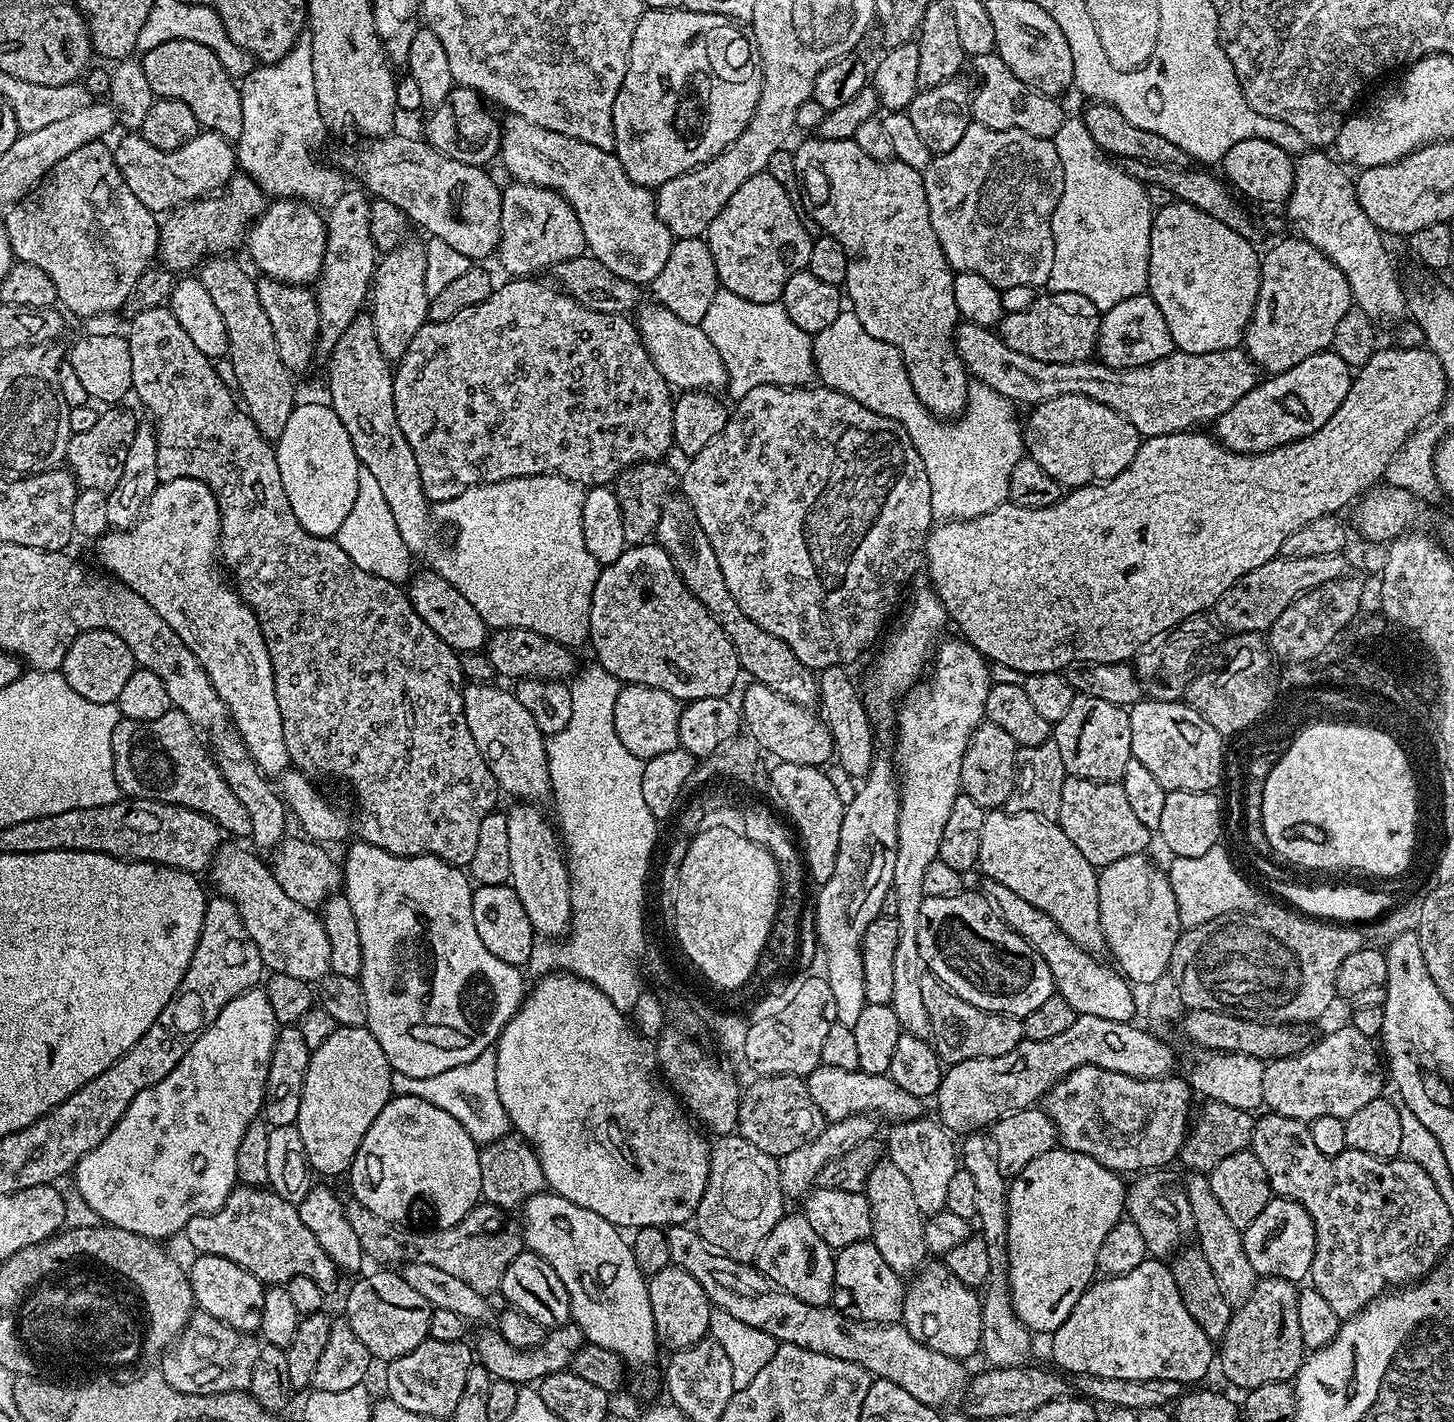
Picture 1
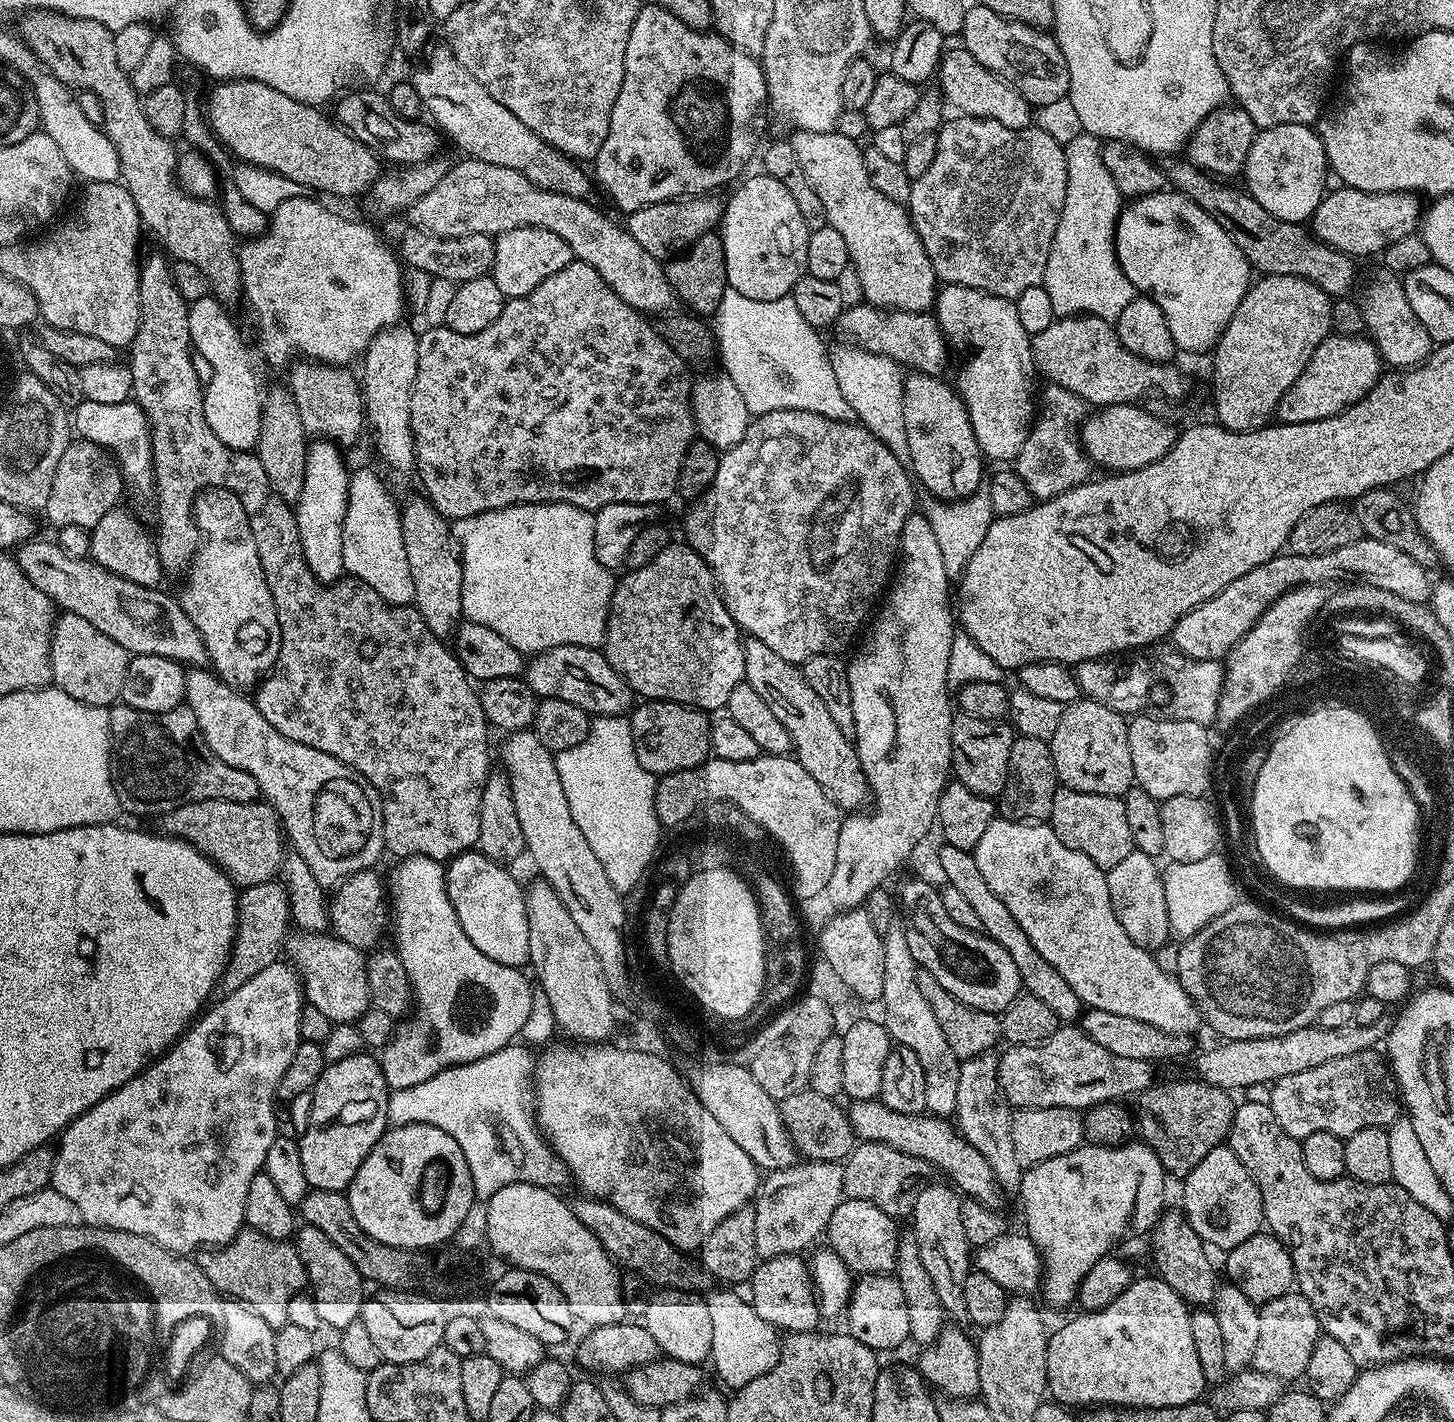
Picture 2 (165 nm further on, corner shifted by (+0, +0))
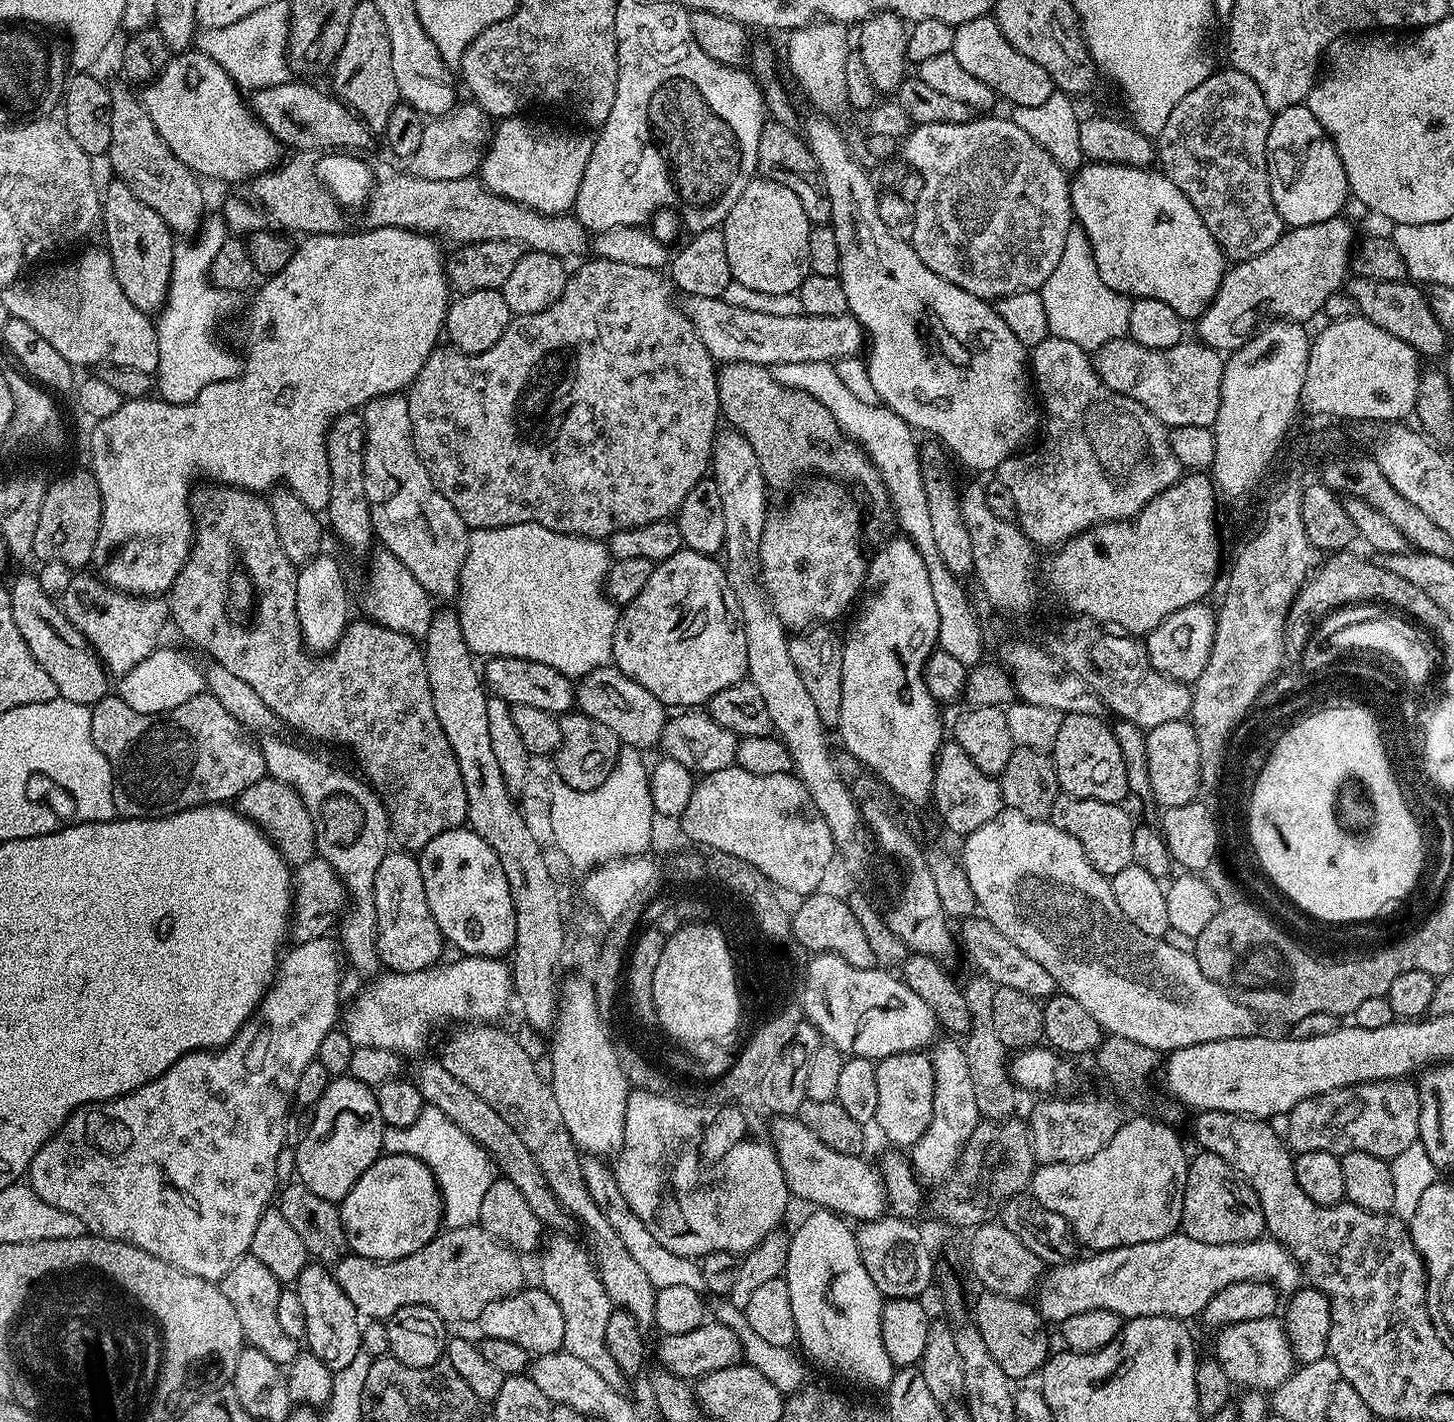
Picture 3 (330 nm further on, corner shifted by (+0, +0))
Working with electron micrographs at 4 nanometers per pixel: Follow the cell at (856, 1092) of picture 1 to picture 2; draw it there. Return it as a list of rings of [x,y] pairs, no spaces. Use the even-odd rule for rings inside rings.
[[[879,1098],[858,1100],[851,1107],[847,1109],[848,1118],[861,1141],[894,1146],[894,1150],[902,1150],[902,1154],[925,1160],[933,1169],[941,1168],[965,1197],[977,1200],[987,1208],[1003,1209],[1006,1196],[990,1170],[990,1162],[986,1162],[986,1158],[982,1158],[982,1154],[966,1142],[951,1119],[931,1114],[898,1114],[898,1110],[890,1110],[890,1106],[883,1104]]]

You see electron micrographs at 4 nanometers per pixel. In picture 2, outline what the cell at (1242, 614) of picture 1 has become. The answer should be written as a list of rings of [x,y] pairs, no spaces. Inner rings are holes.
[[[1367,538],[1350,542],[1350,546],[1342,546],[1339,550],[1330,550],[1330,554],[1281,554],[1265,564],[1254,566],[1254,570],[1242,574],[1242,578],[1234,578],[1226,590],[1187,612],[1172,628],[1170,640],[1176,643],[1175,651],[1191,660],[1223,661],[1233,646],[1258,622],[1258,618],[1262,618],[1264,611],[1292,588],[1303,584],[1332,586],[1337,582],[1368,576],[1370,586],[1390,590],[1390,594],[1410,598],[1410,602],[1428,604],[1434,587],[1433,581],[1428,581],[1428,575],[1429,569],[1414,562],[1410,554],[1402,554],[1402,550],[1386,546],[1386,542]]]

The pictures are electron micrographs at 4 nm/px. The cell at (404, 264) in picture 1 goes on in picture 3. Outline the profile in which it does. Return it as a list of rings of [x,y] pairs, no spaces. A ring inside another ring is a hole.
[[[407,395],[374,398],[364,405],[362,415],[366,430],[366,498],[375,539],[384,543],[381,544],[383,551],[394,554],[394,558],[418,578],[429,597],[444,600],[440,602],[455,601],[460,591],[470,529],[462,522],[458,510],[442,498],[414,450]]]

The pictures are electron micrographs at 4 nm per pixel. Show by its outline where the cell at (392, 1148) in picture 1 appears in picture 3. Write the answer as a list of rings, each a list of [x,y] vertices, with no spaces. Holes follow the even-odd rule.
[[[381,1154],[339,1201],[340,1221],[351,1255],[397,1260],[422,1250],[441,1231],[444,1203],[434,1174],[410,1154]]]

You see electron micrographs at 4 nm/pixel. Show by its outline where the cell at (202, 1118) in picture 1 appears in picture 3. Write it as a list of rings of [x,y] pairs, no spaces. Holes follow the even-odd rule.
[[[326,935],[290,948],[283,953],[282,963],[272,981],[272,987],[264,993],[260,1005],[251,1018],[240,1027],[240,1032],[230,1043],[215,1050],[188,1052],[180,1056],[178,1062],[174,1062],[174,1066],[170,1066],[158,1078],[146,1082],[138,1090],[128,1092],[125,1096],[118,1096],[114,1100],[105,1100],[103,1103],[85,1104],[68,1117],[60,1131],[40,1147],[32,1160],[31,1168],[26,1173],[30,1186],[38,1194],[38,1198],[42,1198],[42,1202],[50,1202],[50,1206],[58,1206],[58,1210],[67,1210],[77,1218],[82,1218],[82,1222],[93,1236],[133,1244],[146,1250],[146,1254],[154,1254],[154,1258],[162,1258],[162,1262],[170,1262],[170,1266],[178,1266],[178,1270],[194,1274],[203,1280],[223,1281],[225,1279],[223,1276],[228,1271],[231,1273],[244,1257],[249,1255],[258,1218],[262,1218],[262,1214],[273,1203],[278,1192],[275,1167],[279,1152],[286,1147],[284,1135],[290,1126],[288,1107],[290,1109],[293,1107],[298,1078],[302,1070],[306,1070],[306,1066],[310,1066],[310,1062],[316,1059],[318,1046],[322,1046],[322,1038],[326,1038],[326,1034],[330,1034],[337,1027],[338,1017],[342,1012],[342,1003],[340,1004],[342,952],[337,941],[331,935]]]

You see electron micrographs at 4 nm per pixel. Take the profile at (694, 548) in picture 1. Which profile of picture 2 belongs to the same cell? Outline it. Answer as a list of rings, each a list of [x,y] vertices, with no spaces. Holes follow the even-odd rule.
[[[748,638],[744,640],[744,678],[747,684],[754,686],[754,690],[758,690],[758,694],[762,694],[770,710],[774,710],[778,722],[786,726],[792,739],[794,759],[803,766],[806,774],[810,774],[810,778],[826,790],[840,809],[863,809],[869,803],[870,789],[855,743],[838,730],[834,718],[830,718],[830,713],[826,711],[826,702],[810,690],[810,682],[806,682],[803,671],[797,665],[786,662],[786,658],[778,658],[766,642]]]

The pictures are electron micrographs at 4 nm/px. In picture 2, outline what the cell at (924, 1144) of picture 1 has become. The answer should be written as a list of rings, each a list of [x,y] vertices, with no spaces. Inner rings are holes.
[[[928,1182],[917,1191],[910,1223],[918,1242],[922,1266],[926,1266],[930,1280],[934,1282],[934,1294],[938,1294],[938,1302],[942,1302],[949,1317],[960,1318],[966,1310],[964,1283],[974,1268],[974,1252],[966,1238],[966,1230],[962,1227],[961,1193],[955,1187],[944,1184]]]

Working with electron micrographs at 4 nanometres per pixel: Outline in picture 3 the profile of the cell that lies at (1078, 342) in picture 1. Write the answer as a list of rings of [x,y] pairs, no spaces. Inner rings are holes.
[[[1131,338],[1111,340],[1095,349],[1096,372],[1110,390],[1142,402],[1169,429],[1182,426],[1211,428],[1218,418],[1225,357],[1199,342],[1181,342],[1166,350],[1150,350]]]

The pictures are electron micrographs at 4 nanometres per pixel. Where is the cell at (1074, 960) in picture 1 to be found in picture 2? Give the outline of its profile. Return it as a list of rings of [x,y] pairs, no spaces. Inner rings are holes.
[[[941,843],[939,847],[940,853],[937,854],[936,860],[940,863],[945,878],[948,879],[945,880],[947,887],[960,891],[968,899],[980,923],[979,931],[989,936],[994,942],[998,942],[998,946],[1002,946],[1006,954],[1014,958],[1014,966],[1018,966],[1023,991],[1029,996],[1046,1002],[1046,1006],[1050,1006],[1050,1010],[1054,1010],[1054,1014],[1062,1022],[1079,1021],[1082,1015],[1082,1005],[1074,994],[1074,990],[1070,990],[1070,982],[1066,982],[1066,978],[1062,978],[1062,974],[1058,974],[1058,970],[1054,970],[1054,966],[1050,966],[1050,962],[1046,962],[1046,958],[1042,958],[1038,950],[1034,950],[1034,944],[1030,942],[1030,938],[1026,938],[1022,926],[1014,922],[1014,914],[1006,910],[1006,902],[1002,902],[1002,898],[998,898],[998,894],[994,894],[994,890],[986,886],[986,878],[978,874],[975,855],[958,846],[945,843]]]

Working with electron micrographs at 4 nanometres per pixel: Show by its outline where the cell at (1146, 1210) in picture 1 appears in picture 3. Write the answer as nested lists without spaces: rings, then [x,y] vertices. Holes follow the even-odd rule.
[[[1276,1316],[1226,1324],[1215,1335],[1217,1336],[1214,1359],[1220,1363],[1222,1370],[1226,1370],[1233,1385],[1240,1387],[1241,1384],[1241,1389],[1277,1388],[1282,1386],[1282,1382],[1286,1382],[1288,1375],[1294,1371],[1294,1357],[1284,1333],[1284,1325]]]

